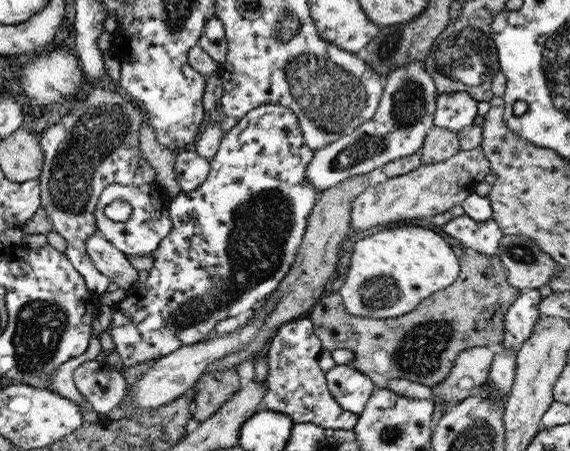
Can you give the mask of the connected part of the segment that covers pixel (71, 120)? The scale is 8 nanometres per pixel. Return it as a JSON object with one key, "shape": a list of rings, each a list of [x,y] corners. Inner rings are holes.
{"shape":[[[90,83],[90,92],[84,93],[72,106],[70,113],[65,114],[56,123],[43,131],[40,137],[42,149],[45,149],[45,164],[41,176],[36,180],[41,183],[41,207],[46,209],[48,219],[52,221],[53,231],[59,233],[67,243],[65,251],[77,268],[78,273],[85,277],[90,289],[103,293],[111,283],[110,279],[94,265],[88,252],[88,241],[97,233],[96,209],[100,203],[101,193],[110,184],[144,185],[156,181],[156,173],[143,157],[139,146],[139,135],[142,124],[147,121],[138,104],[113,89],[105,89],[105,85]]]}

